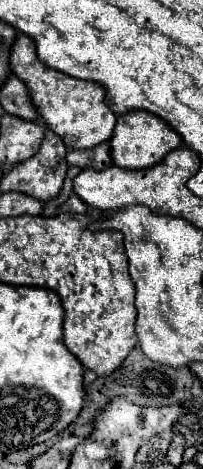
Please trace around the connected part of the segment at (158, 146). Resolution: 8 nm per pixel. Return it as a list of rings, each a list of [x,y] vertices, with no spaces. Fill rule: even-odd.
[[[133,110],[117,118],[115,134],[109,144],[111,144],[113,166],[125,168],[125,170],[141,170],[141,168],[151,168],[159,164],[165,158],[165,154],[179,148],[181,136],[159,116],[145,110]]]

